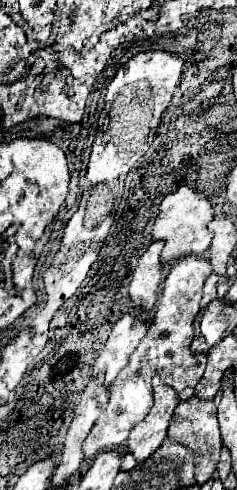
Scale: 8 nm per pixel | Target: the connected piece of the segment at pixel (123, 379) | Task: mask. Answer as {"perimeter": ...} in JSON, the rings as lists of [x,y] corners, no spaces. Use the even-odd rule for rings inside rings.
{"perimeter":[[[186,256],[170,268],[162,286],[162,294],[156,304],[154,320],[148,326],[148,334],[140,342],[140,346],[132,352],[130,362],[112,382],[106,412],[102,412],[102,416],[96,420],[86,442],[82,444],[84,460],[92,460],[104,448],[118,448],[126,442],[132,424],[144,420],[152,408],[150,380],[156,374],[186,374],[186,386],[196,386],[200,382],[206,368],[206,356],[190,352],[190,342],[194,338],[192,320],[200,310],[202,286],[210,274],[212,274],[210,262],[198,256]]]}

